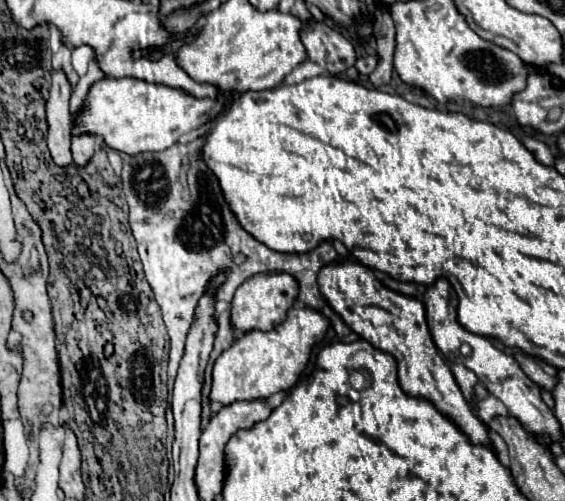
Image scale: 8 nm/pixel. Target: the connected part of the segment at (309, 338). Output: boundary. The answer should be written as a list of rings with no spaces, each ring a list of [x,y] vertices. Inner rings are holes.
[[[294,305],[288,311],[286,321],[276,325],[272,331],[248,331],[242,333],[236,343],[226,349],[214,363],[212,371],[212,393],[210,401],[230,405],[234,401],[266,399],[272,393],[292,389],[300,373],[306,369],[312,347],[324,339],[330,327],[330,319],[316,309]]]

